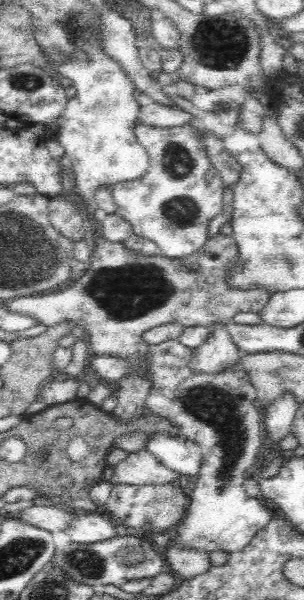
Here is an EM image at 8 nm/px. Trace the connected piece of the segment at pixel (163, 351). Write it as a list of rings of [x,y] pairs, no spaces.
[[[169,339],[164,343],[148,345],[146,353],[142,357],[134,359],[122,359],[112,356],[95,356],[90,362],[88,371],[92,377],[103,381],[120,381],[134,372],[144,372],[150,380],[150,393],[146,397],[145,407],[147,412],[167,419],[172,425],[180,429],[180,435],[198,444],[203,453],[203,462],[199,476],[194,480],[196,486],[188,501],[186,517],[175,528],[174,539],[160,550],[161,554],[168,553],[170,549],[181,551],[202,551],[203,553],[236,553],[243,551],[259,531],[271,521],[272,515],[261,505],[257,498],[249,497],[244,489],[244,481],[248,480],[256,469],[256,454],[262,447],[262,425],[260,425],[260,413],[254,406],[257,398],[255,390],[250,387],[250,380],[241,366],[234,366],[215,376],[206,374],[198,375],[190,372],[190,359],[193,350],[181,344],[178,339]]]

